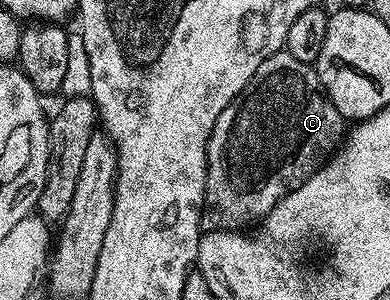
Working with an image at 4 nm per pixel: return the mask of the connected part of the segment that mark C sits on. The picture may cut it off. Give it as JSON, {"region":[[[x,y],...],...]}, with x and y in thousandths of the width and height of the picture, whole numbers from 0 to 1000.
{"region":[[[731,170],[677,197],[615,317],[564,370],[564,397],[554,397],[538,440],[528,480],[528,667],[518,703],[526,760],[621,770],[669,740],[728,650],[759,637],[759,623],[779,613],[856,520],[882,467],[877,417],[882,397],[826,293],[805,217],[769,210],[769,197],[749,197]]]}

